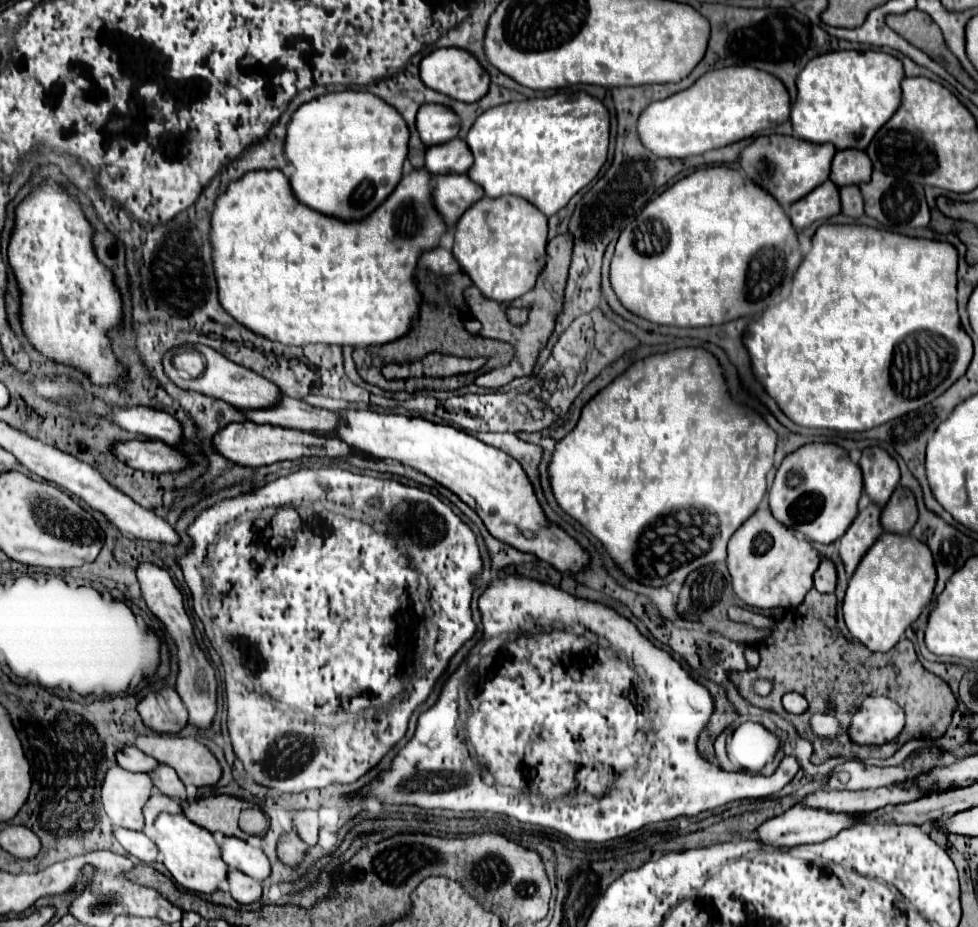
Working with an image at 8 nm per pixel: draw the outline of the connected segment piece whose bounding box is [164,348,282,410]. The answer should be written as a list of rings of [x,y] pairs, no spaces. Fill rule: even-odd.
[[[202,348],[202,358],[206,360],[206,368],[204,372],[198,376],[198,378],[182,378],[178,374],[178,370],[174,368],[172,364],[172,352],[168,352],[164,356],[164,370],[168,374],[170,380],[174,380],[174,384],[178,384],[180,388],[192,388],[196,392],[202,392],[202,394],[208,394],[208,396],[214,396],[214,398],[220,398],[220,400],[226,400],[228,404],[240,408],[240,410],[262,410],[262,408],[274,408],[274,404],[278,404],[278,400],[282,400],[282,392],[280,388],[262,378],[260,374],[244,368],[244,366],[238,366],[234,362],[230,362],[228,358],[224,358],[222,354],[214,352],[212,348]]]

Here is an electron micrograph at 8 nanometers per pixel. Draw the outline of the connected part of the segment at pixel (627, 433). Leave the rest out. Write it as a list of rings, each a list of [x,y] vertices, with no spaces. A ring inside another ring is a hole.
[[[676,348],[676,350],[664,352],[664,354],[648,356],[648,358],[644,358],[644,362],[638,360],[624,374],[614,378],[612,384],[608,384],[604,390],[600,390],[582,408],[582,416],[580,416],[576,428],[558,442],[548,472],[550,472],[550,482],[552,482],[552,490],[554,490],[558,504],[572,518],[576,518],[582,526],[586,526],[586,530],[590,530],[596,538],[600,538],[604,548],[610,552],[610,556],[616,560],[616,564],[628,576],[632,576],[644,584],[650,584],[650,586],[668,586],[672,582],[682,584],[694,568],[726,560],[726,544],[728,544],[730,536],[738,530],[738,526],[746,518],[750,518],[756,512],[760,500],[764,498],[764,492],[768,488],[766,474],[774,464],[774,450],[776,450],[776,432],[764,422],[764,418],[760,414],[756,414],[752,410],[748,414],[748,410],[744,410],[742,406],[738,406],[732,400],[726,380],[724,380],[724,370],[722,370],[718,358],[704,348]],[[680,516],[684,516],[684,518],[686,516],[702,516],[704,518],[702,530],[700,530],[700,524],[696,524],[692,518],[680,520]]]

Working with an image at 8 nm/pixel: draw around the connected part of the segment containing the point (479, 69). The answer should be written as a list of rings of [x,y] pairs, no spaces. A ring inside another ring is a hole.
[[[438,48],[434,52],[430,52],[422,64],[420,64],[420,76],[422,82],[438,92],[444,92],[460,102],[476,102],[482,96],[486,96],[488,88],[490,88],[490,74],[488,70],[476,60],[474,54],[470,54],[468,50],[462,48]]]

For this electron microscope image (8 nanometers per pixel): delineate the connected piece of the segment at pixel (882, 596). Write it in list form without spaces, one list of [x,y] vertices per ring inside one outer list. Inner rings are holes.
[[[884,532],[860,560],[848,582],[842,612],[850,636],[872,652],[886,652],[898,644],[904,630],[920,616],[936,586],[936,566],[930,548],[908,536]]]

